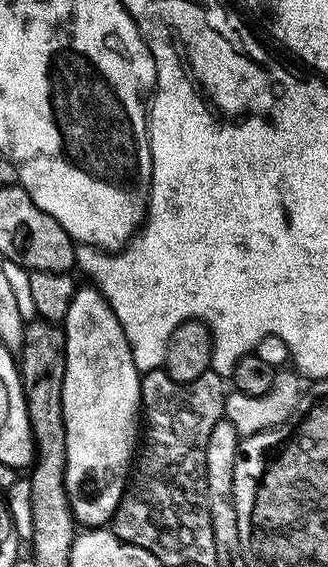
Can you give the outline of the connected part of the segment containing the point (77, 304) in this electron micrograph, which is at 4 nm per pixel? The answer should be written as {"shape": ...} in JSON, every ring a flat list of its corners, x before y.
{"shape":[[89,283,83,285,83,289,75,288,64,322,66,490,75,522,82,527,102,527,114,516,136,457,142,383,112,307,100,290]]}

